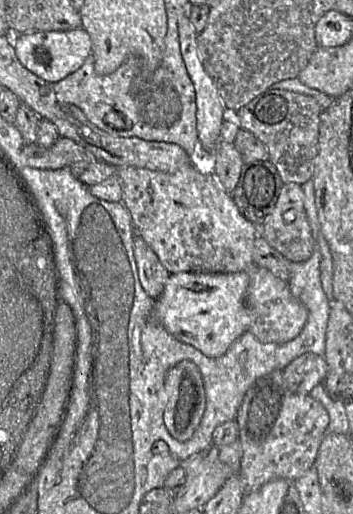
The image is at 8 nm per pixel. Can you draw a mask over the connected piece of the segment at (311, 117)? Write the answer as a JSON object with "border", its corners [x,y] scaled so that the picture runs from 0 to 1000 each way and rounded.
{"border":[[[765,171],[674,216],[683,249],[722,263],[756,288],[762,313],[807,356],[847,360],[884,350],[901,302],[904,239],[912,218],[873,185]]]}

